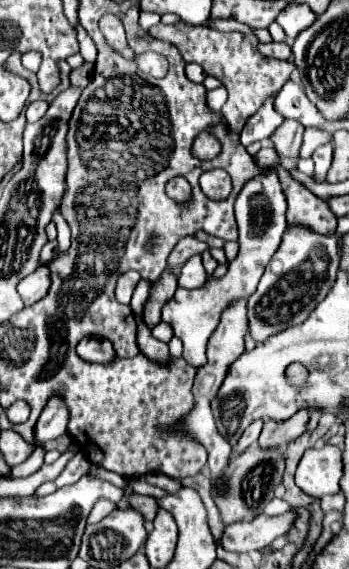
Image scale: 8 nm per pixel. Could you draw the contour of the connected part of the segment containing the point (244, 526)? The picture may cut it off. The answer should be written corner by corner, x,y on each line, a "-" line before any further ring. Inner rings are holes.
288,511
282,515
258,515
252,521
240,521
232,523
224,529
224,537
220,543
226,551
236,553
252,553
260,551
266,545
272,545
276,539
286,535
294,521
298,519
296,511

